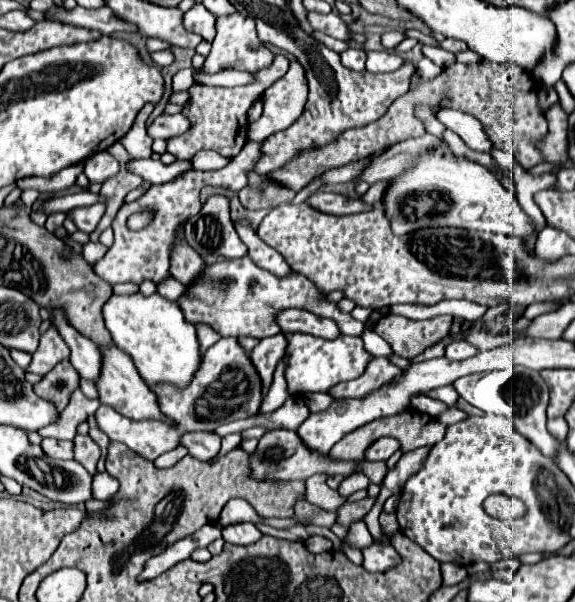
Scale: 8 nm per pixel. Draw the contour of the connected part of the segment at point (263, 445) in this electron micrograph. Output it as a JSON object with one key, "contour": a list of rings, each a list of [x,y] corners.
{"contour":[[[271,430],[259,440],[257,450],[249,456],[249,468],[251,468],[251,478],[257,482],[291,482],[291,480],[307,480],[309,476],[317,472],[327,472],[329,476],[341,474],[349,476],[355,470],[355,464],[339,464],[329,460],[329,456],[315,456],[297,436],[297,432],[291,430]]]}

